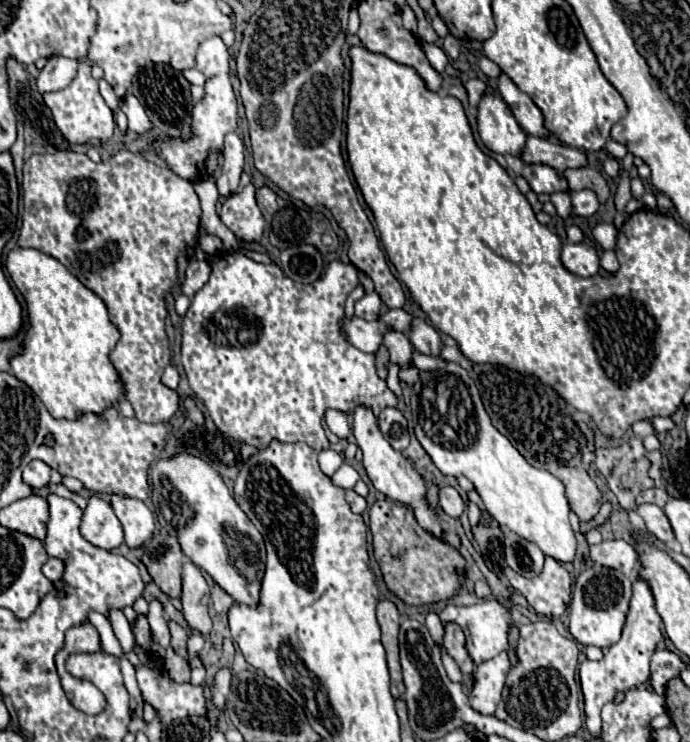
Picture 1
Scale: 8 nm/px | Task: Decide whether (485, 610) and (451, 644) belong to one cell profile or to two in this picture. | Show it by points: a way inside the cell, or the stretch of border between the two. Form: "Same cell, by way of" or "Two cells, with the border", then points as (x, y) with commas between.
Two cells, with the border (445, 627), (448, 624), (454, 623), (457, 624), (457, 627), (461, 628), (461, 631), (465, 634), (465, 651), (468, 651), (472, 662), (476, 666)

